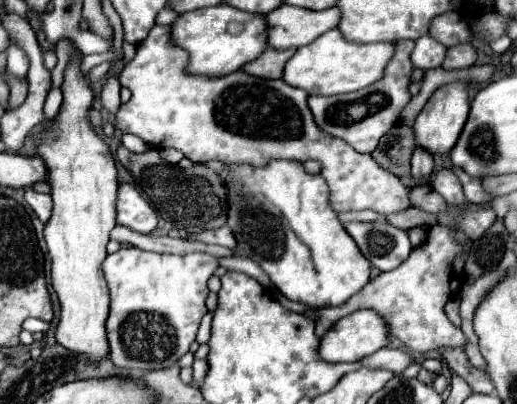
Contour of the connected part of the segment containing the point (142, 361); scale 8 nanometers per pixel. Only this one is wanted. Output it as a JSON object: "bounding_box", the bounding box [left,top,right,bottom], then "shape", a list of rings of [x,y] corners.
{"bounding_box":[103,247,217,371],"shape":[[[121,247],[117,253],[107,255],[103,263],[105,279],[111,293],[111,311],[107,319],[107,341],[109,341],[109,359],[115,367],[121,369],[141,369],[153,371],[175,365],[195,341],[201,317],[207,313],[205,299],[207,279],[215,273],[217,259],[207,253],[189,253],[189,255],[161,255],[143,251],[137,247]]]}

